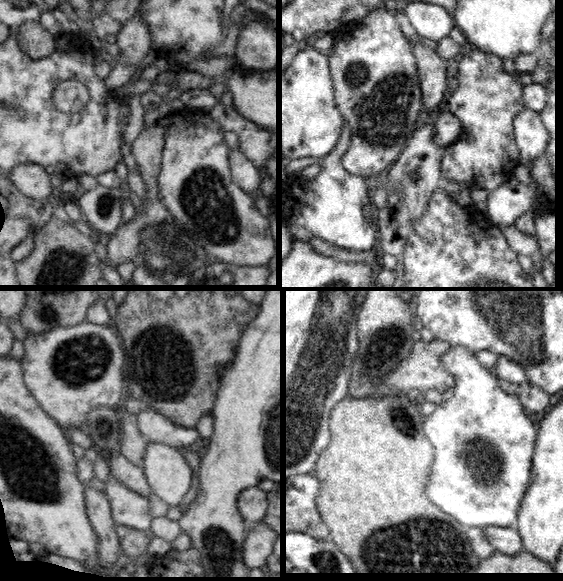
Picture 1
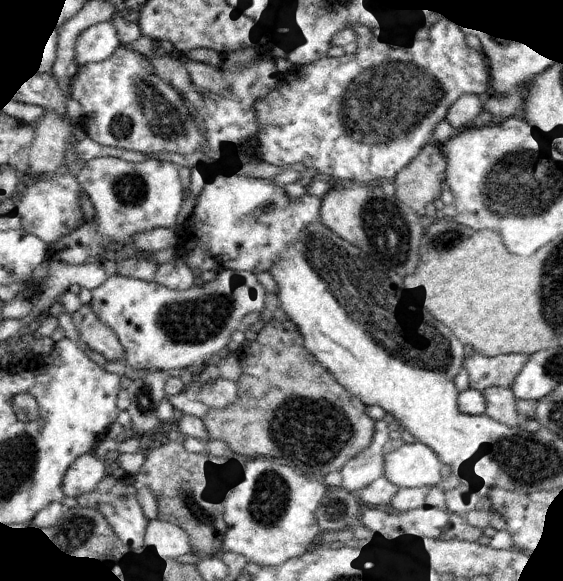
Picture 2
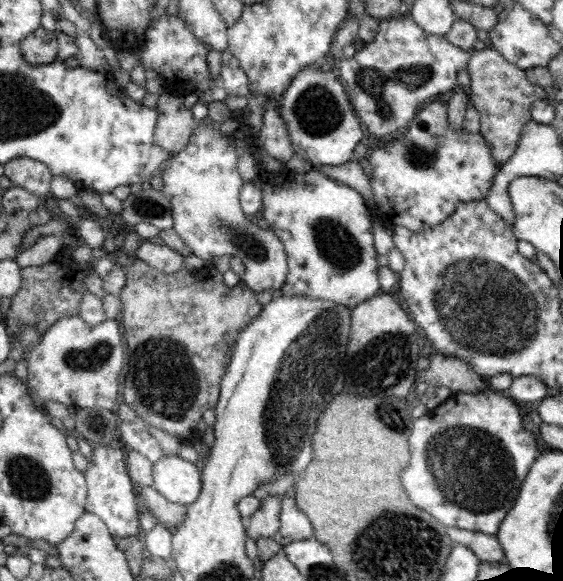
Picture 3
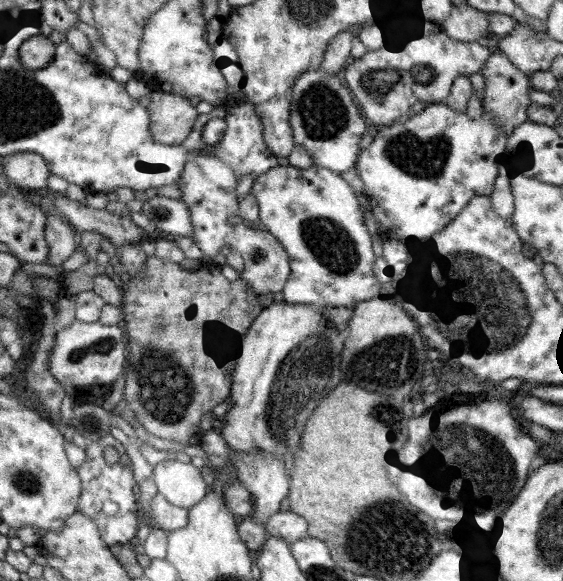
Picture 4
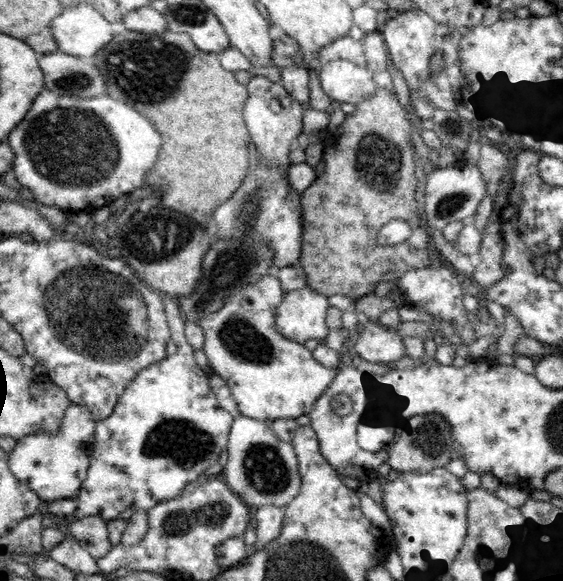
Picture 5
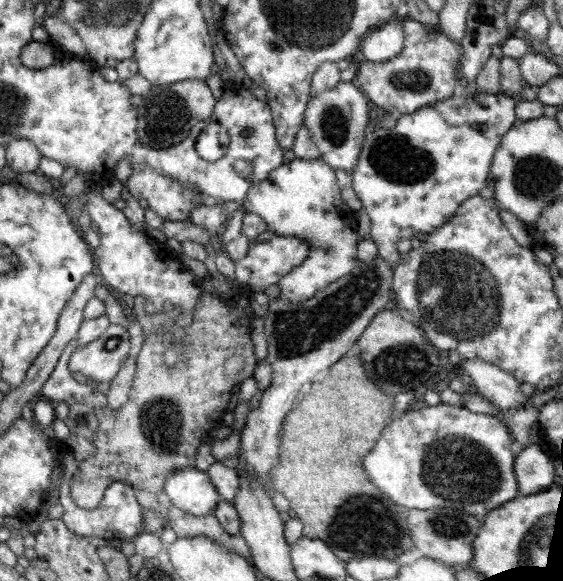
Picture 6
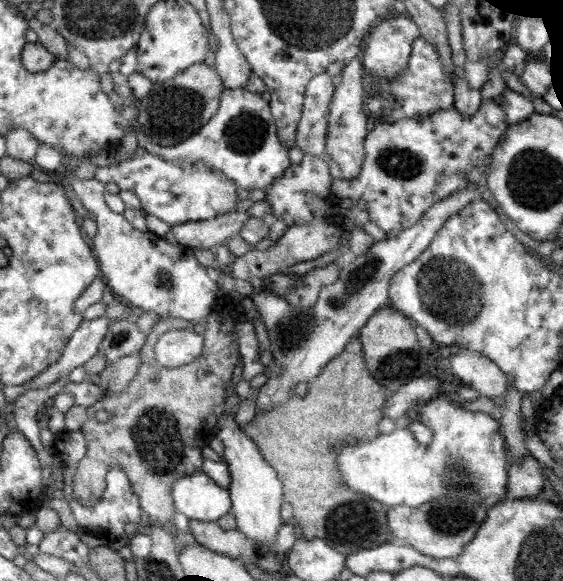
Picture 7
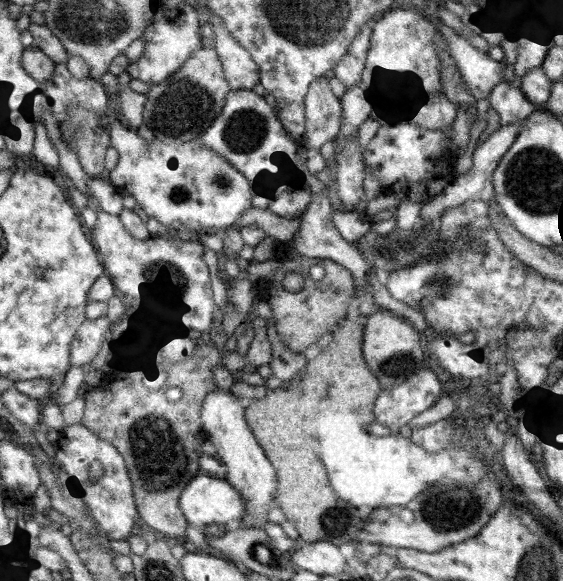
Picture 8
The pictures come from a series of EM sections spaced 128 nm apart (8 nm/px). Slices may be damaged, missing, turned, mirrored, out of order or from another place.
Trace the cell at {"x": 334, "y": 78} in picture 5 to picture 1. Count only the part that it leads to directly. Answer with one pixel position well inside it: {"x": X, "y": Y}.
{"x": 169, "y": 477}

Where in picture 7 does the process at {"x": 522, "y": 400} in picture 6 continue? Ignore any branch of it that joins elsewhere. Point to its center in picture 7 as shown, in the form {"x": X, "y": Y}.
{"x": 477, "y": 370}

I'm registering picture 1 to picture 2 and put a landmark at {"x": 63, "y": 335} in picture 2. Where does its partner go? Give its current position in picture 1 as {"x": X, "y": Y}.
{"x": 148, "y": 102}

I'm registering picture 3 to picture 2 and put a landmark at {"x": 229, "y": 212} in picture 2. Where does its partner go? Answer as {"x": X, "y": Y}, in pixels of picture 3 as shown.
{"x": 332, "y": 211}

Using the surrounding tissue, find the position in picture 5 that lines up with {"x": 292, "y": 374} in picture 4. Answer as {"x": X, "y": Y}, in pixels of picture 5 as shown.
{"x": 257, "y": 210}

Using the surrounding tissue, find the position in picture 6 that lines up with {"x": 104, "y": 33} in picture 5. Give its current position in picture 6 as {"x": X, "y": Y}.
{"x": 413, "y": 574}

